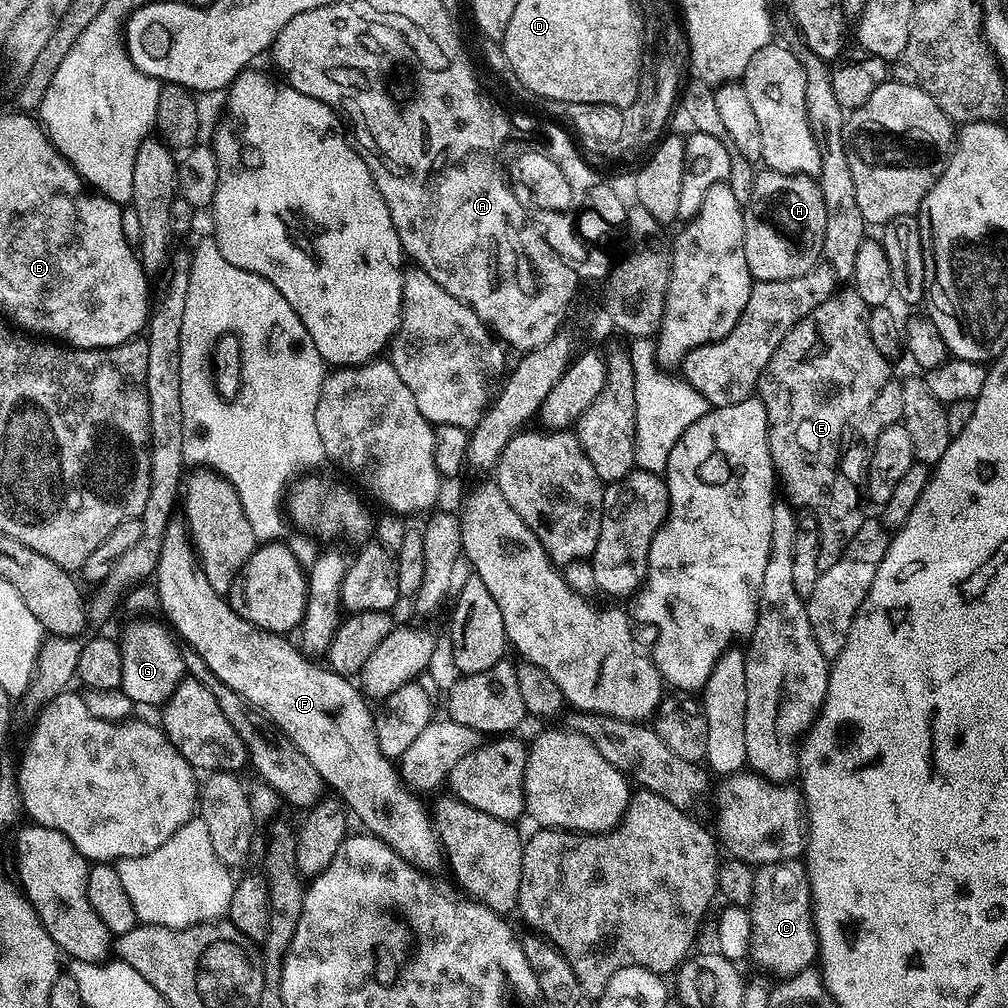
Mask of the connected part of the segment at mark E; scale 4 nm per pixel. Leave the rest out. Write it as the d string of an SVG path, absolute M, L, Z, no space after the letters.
M854 290L833 292L822 306L812 311L810 322L799 329L800 341L795 335L786 339L774 350L764 373L760 375L758 399L766 408L768 419L768 445L772 468L776 471L782 496L793 509L812 512L820 527L820 553L818 566L821 572L830 570L844 548L858 534L858 526L866 519L860 509L861 485L874 442L886 426L901 423L903 383L892 380L893 365L870 342L866 302Z

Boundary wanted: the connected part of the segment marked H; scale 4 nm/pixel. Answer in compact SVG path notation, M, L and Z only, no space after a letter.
M757 171L750 202L743 205L743 210L746 266L753 281L782 282L798 278L821 263L826 234L826 202L813 177Z

